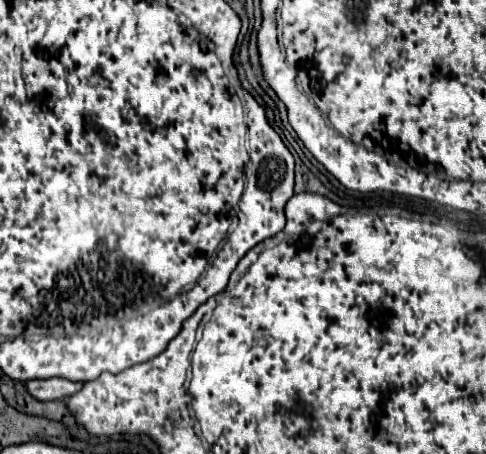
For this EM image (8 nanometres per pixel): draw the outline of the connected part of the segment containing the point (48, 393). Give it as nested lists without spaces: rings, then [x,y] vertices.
[[[52,378],[52,380],[28,380],[26,390],[36,400],[62,400],[74,392],[80,390],[80,382],[68,382],[64,378]]]

